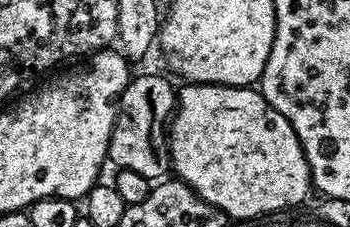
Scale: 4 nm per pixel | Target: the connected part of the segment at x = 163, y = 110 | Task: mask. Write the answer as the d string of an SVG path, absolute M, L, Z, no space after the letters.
M161 75L130 78L117 103L117 120L109 138L107 156L114 168L139 173L150 181L161 181L170 174L167 124L177 106L178 92Z

